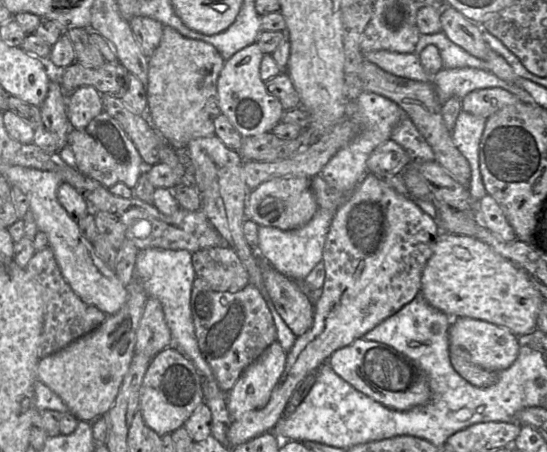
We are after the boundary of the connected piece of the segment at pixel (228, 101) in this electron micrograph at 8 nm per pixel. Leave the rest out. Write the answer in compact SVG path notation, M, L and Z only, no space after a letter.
M254 42L225 60L218 77L220 113L228 118L243 138L271 132L281 122L285 112L280 100L268 93L265 82L260 77L260 64L264 55L258 43Z

